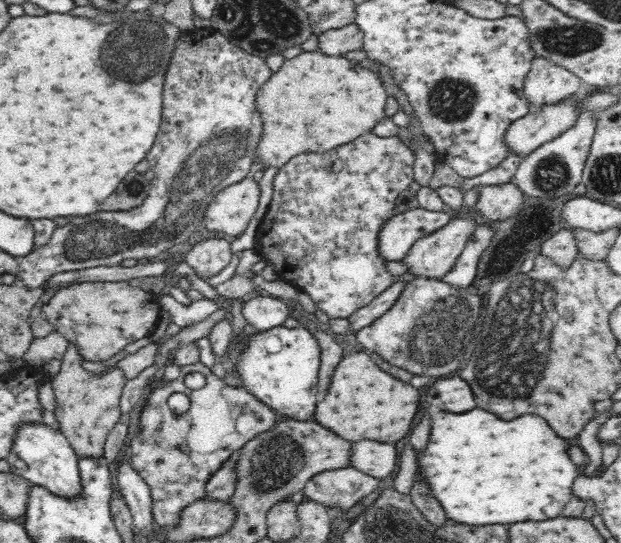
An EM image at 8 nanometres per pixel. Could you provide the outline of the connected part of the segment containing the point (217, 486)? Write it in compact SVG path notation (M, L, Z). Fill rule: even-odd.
M242 448L235 449L229 458L212 474L207 483L206 497L228 500L238 485L238 461Z

